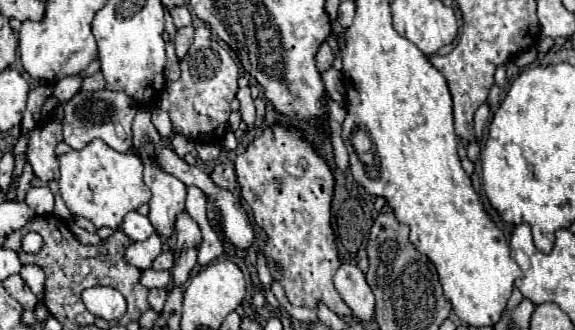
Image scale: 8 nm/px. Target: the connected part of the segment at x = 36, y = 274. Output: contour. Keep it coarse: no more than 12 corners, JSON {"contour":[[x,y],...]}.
{"contour":[[27,264],[21,278],[43,300],[45,272],[41,266]]}

